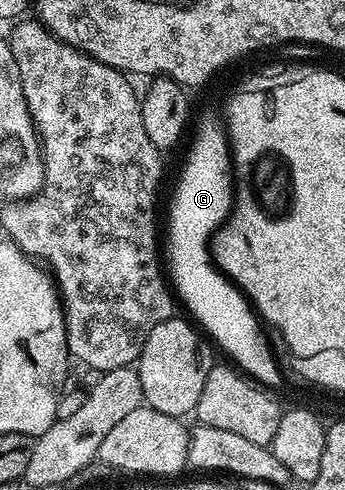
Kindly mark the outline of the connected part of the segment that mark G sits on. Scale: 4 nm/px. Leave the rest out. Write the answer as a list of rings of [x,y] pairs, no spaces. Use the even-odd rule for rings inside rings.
[[[205,111],[197,119],[197,133],[173,191],[173,204],[169,207],[167,271],[176,294],[179,299],[181,294],[182,301],[189,306],[188,314],[200,324],[204,334],[210,340],[213,338],[212,342],[218,348],[221,346],[246,376],[252,377],[266,389],[274,389],[273,387],[281,383],[281,371],[273,360],[273,351],[269,348],[264,333],[261,332],[262,324],[249,300],[218,270],[211,258],[213,234],[225,222],[232,206],[228,132],[225,131],[222,116],[218,112],[215,114]]]

